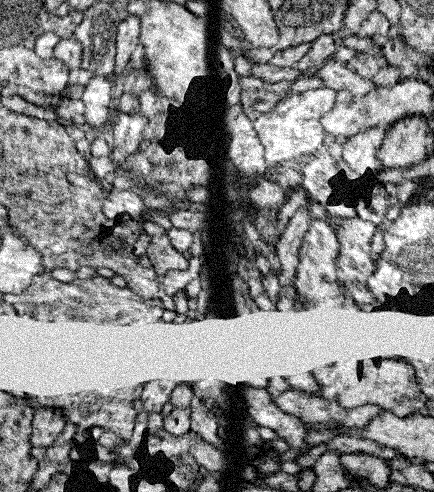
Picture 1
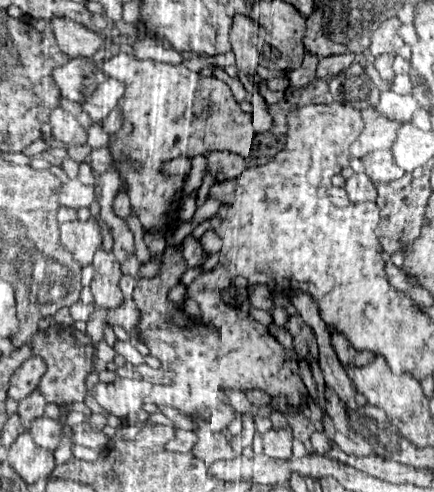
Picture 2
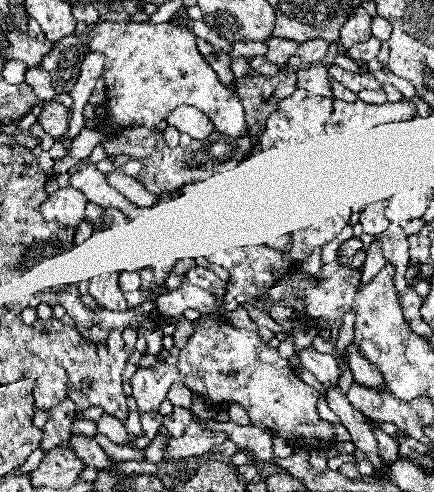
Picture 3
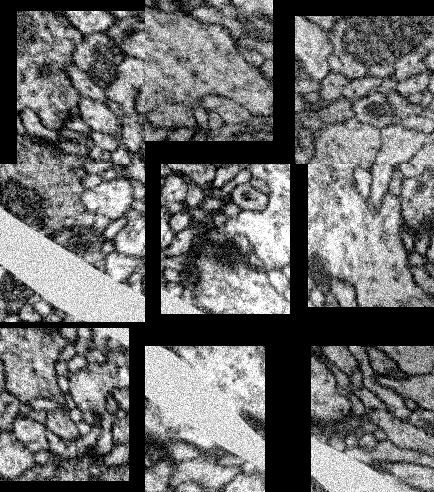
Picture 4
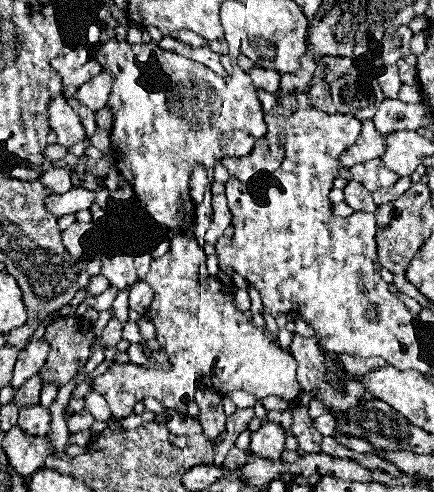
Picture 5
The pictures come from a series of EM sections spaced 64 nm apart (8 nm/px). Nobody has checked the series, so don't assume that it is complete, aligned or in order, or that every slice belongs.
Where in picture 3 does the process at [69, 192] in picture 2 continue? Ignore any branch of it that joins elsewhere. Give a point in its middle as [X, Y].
[64, 165]

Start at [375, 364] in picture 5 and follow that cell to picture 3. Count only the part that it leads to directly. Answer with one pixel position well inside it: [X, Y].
[367, 375]

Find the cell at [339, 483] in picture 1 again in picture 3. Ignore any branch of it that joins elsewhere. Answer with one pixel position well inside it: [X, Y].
[388, 448]

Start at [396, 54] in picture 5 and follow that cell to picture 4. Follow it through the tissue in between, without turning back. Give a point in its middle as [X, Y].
[412, 64]

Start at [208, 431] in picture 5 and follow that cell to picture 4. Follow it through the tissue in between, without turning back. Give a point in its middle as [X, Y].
[155, 482]

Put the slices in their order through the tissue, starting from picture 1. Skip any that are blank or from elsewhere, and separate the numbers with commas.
1, 3, 4, 2, 5

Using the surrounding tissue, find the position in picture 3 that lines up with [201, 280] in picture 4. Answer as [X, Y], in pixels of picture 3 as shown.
[190, 333]

